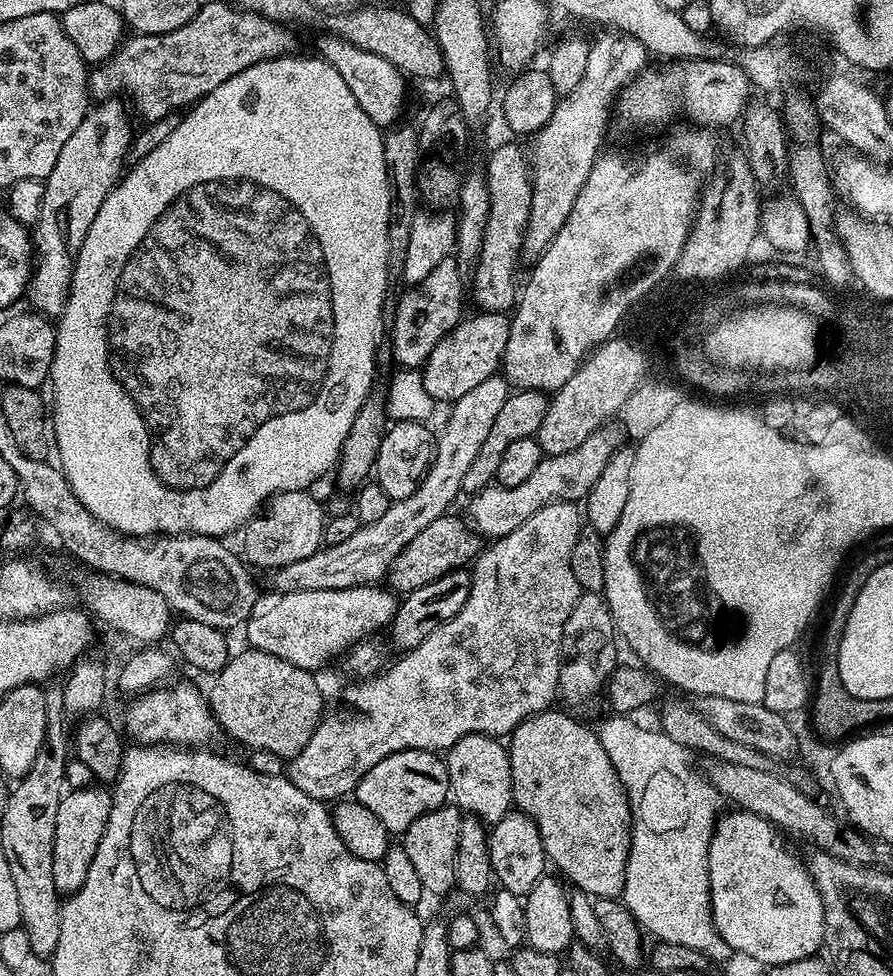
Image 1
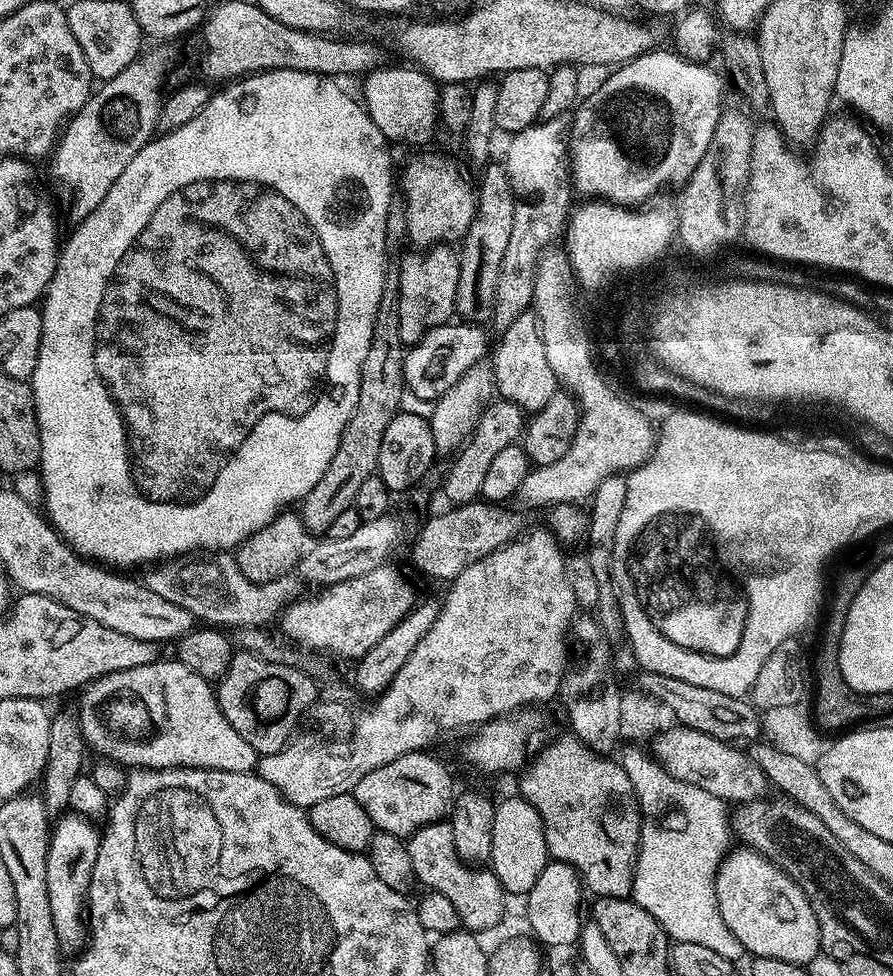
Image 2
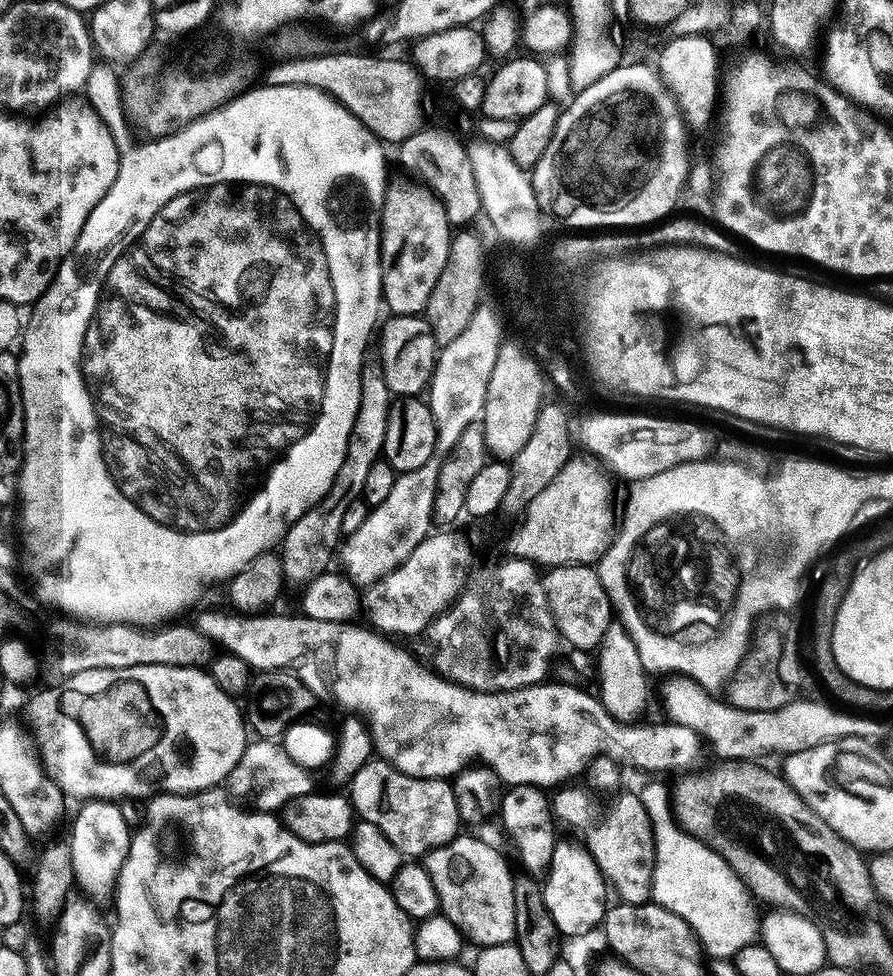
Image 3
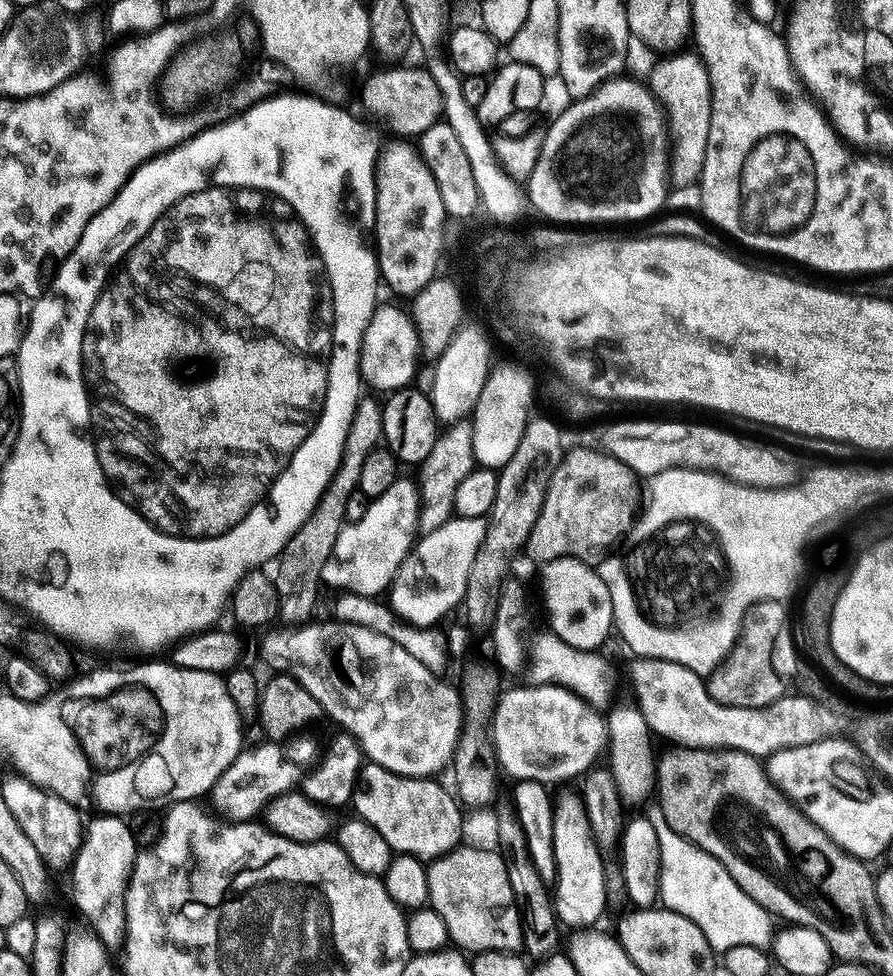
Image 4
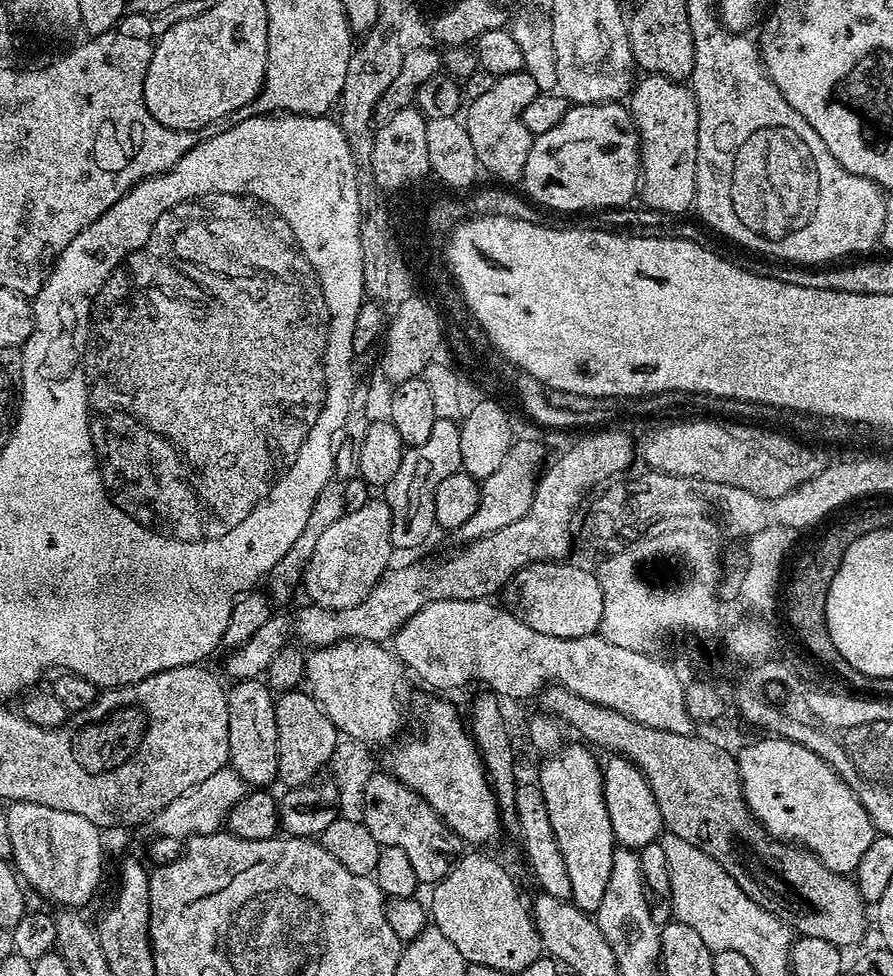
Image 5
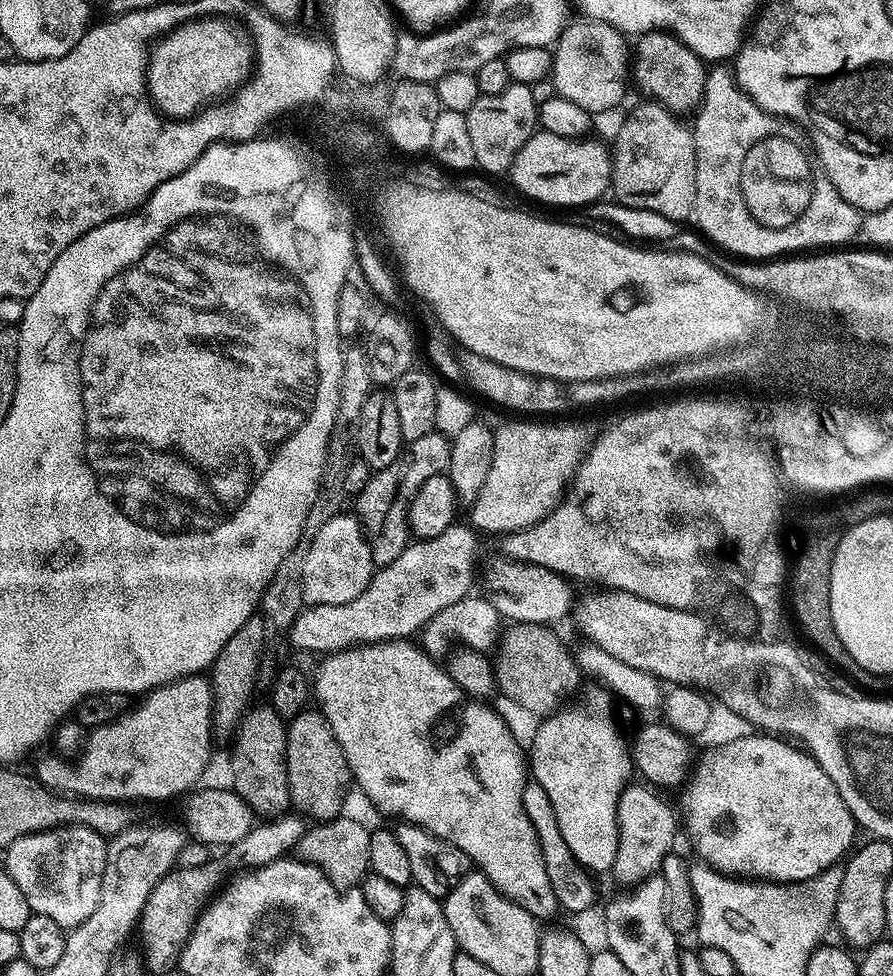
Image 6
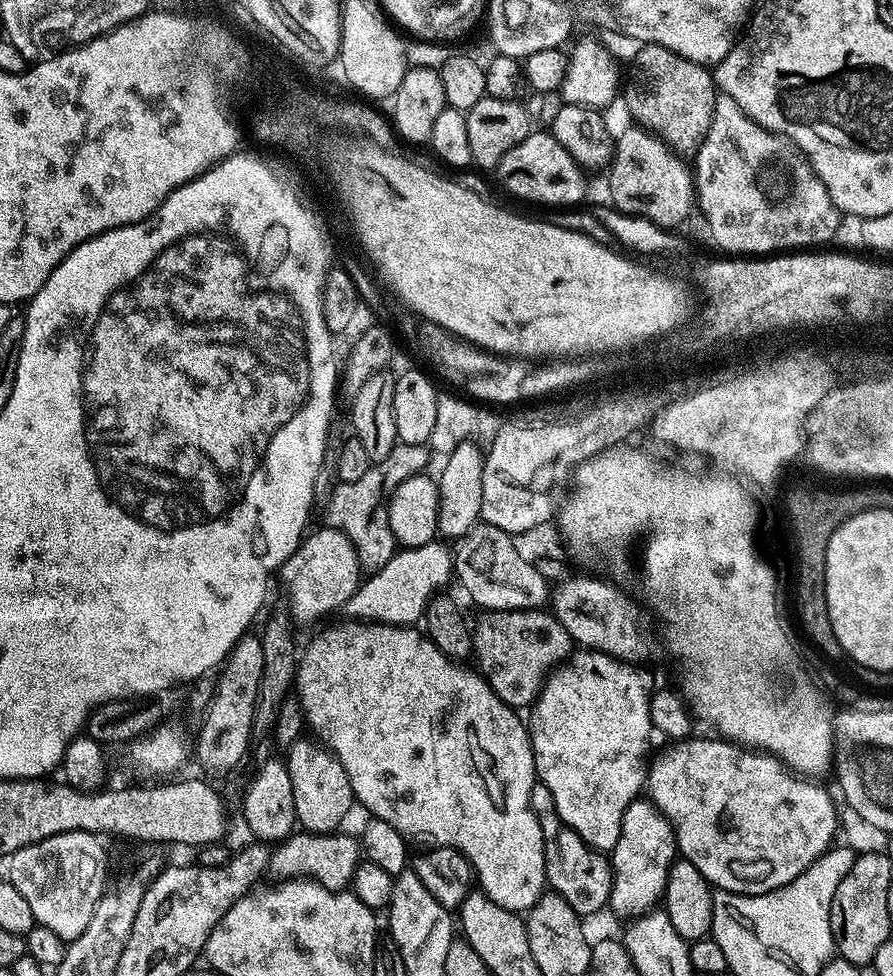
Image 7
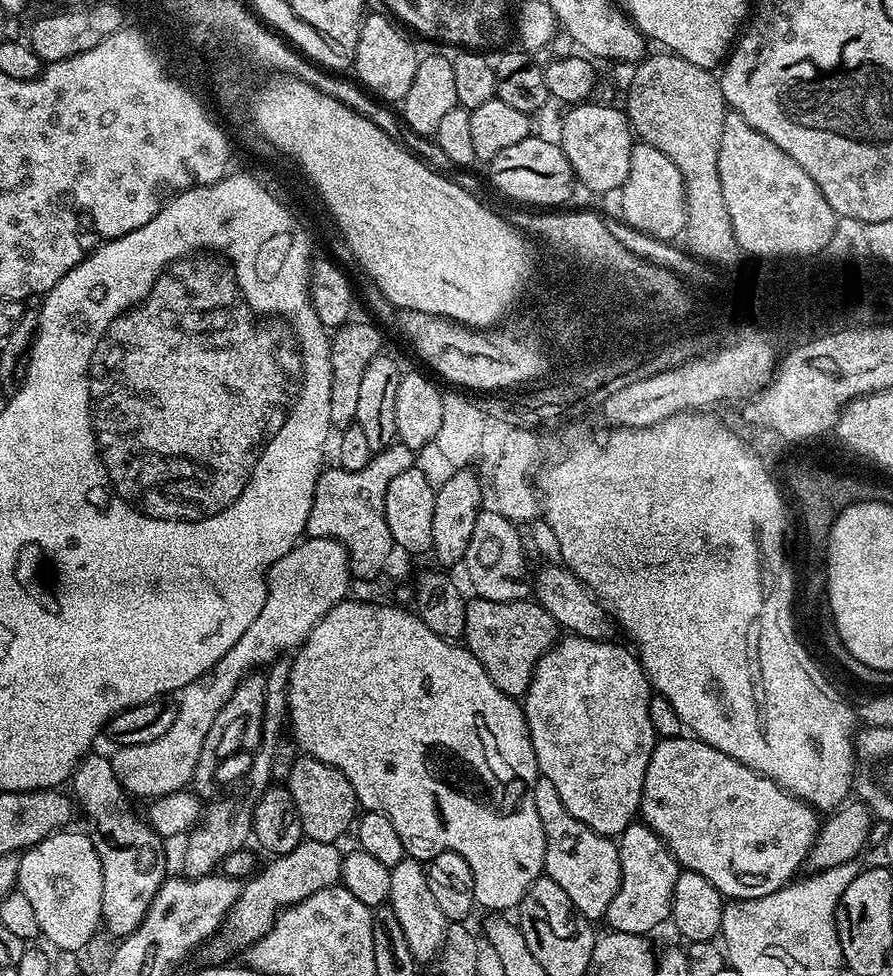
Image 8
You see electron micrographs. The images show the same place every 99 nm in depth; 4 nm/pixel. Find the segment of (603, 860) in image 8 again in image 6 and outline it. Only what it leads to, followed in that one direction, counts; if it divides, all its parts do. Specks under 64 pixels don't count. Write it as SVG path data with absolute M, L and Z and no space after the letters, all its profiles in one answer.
M535 782L525 783L522 790L522 810L526 812L526 818L530 826L534 828L534 834L538 840L538 846L542 852L542 862L546 864L546 875L550 878L550 886L554 889L554 898L558 898L561 909L568 912L584 912L596 900L596 888L592 885L592 879L570 854L570 846L566 846L566 838L562 838L562 830L558 830L558 818L554 818L554 806L550 806L550 798L546 798L546 790Z

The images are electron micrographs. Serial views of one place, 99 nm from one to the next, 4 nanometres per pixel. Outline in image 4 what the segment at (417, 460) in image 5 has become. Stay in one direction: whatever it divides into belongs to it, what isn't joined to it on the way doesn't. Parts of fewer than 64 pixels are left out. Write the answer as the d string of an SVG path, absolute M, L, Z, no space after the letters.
M467 419L457 420L449 423L448 428L439 433L434 442L434 450L425 458L423 464L419 465L420 480L420 523L418 525L421 533L430 530L438 530L454 516L454 490L458 490L458 482L470 474L476 464L474 458L474 446L472 445L472 425Z

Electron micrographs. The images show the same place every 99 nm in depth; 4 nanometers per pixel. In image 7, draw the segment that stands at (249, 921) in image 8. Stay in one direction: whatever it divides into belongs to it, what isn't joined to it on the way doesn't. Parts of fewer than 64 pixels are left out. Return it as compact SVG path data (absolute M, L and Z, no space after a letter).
M344 830L334 832L293 831L285 840L272 848L268 863L271 875L276 878L307 878L317 880L326 890L343 892L351 885L354 872L362 863L360 841L355 835L347 836Z

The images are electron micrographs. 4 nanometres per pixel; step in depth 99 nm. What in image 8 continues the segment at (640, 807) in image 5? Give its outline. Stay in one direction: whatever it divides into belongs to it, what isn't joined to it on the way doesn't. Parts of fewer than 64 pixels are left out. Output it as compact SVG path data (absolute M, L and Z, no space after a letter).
M643 822L629 824L619 837L622 882L608 907L606 924L611 931L644 936L672 915L672 895L682 871L660 835Z

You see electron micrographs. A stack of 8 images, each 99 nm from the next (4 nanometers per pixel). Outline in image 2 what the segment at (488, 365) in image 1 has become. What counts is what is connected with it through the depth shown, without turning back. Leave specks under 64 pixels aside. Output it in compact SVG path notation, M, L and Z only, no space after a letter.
M449 322L431 328L418 343L411 345L404 354L404 387L409 393L433 402L445 396L473 365L485 356L484 332L472 322Z

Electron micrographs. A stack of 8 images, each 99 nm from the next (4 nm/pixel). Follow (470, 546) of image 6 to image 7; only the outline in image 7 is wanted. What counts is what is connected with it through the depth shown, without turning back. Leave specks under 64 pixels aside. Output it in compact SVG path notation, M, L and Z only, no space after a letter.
M433 542L417 548L397 550L390 558L390 562L386 562L386 566L382 566L377 572L371 573L366 582L361 583L360 587L356 589L356 593L344 603L343 615L348 615L348 618L356 622L398 624L401 626L415 625L416 619L419 616L421 619L427 613L428 604L431 603L433 597L443 593L447 589L444 587L447 586L448 579L452 580L454 576L453 549L451 547L448 549L446 545L440 543L444 542Z

